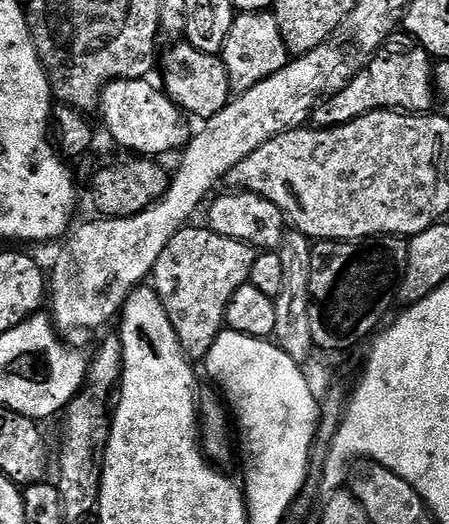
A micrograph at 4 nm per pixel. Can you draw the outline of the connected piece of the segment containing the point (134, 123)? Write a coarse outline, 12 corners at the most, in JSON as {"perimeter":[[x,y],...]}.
{"perimeter":[[119,78],[100,94],[108,134],[136,156],[187,146],[179,106],[159,85]]}

